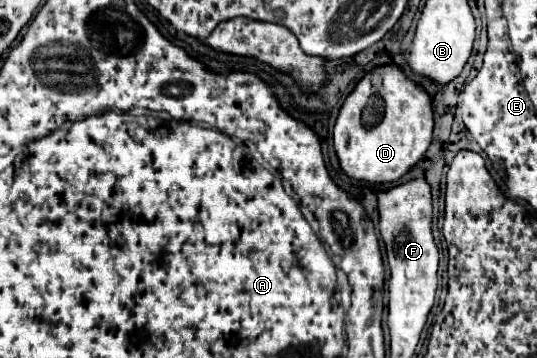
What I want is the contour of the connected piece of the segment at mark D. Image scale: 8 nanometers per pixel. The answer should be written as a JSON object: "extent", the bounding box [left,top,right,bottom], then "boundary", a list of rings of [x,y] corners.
{"extent":[333,65,431,185],"boundary":[[[385,65],[367,73],[345,99],[333,129],[333,147],[347,177],[385,185],[401,179],[415,167],[431,145],[431,133],[431,97],[417,83],[409,81],[403,69]]]}

